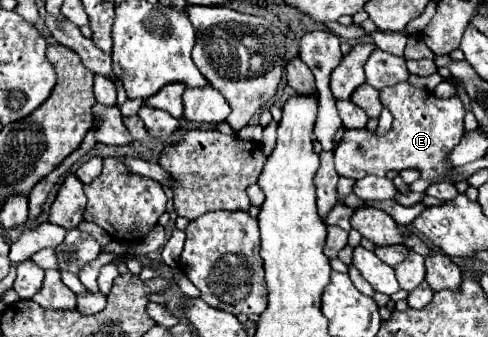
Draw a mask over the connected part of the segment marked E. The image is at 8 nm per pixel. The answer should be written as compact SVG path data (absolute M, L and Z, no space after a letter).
M400 82L396 86L390 86L390 88L384 88L380 90L380 102L382 106L386 106L392 116L394 116L394 124L392 124L392 130L386 134L386 136L378 136L376 132L366 132L364 128L362 130L346 130L344 132L344 138L340 142L340 146L334 150L334 162L336 162L336 172L340 176L346 176L346 178L354 178L354 180L360 180L368 174L374 174L374 176L386 176L388 170L404 170L404 168L412 168L416 166L420 172L422 172L422 178L424 180L432 180L436 176L446 176L446 172L450 170L446 166L448 162L448 154L452 152L452 148L460 142L460 138L464 136L464 106L460 102L458 96L452 96L452 98L438 98L434 96L432 92L428 90L422 90L422 88L414 88L412 84L408 82Z

